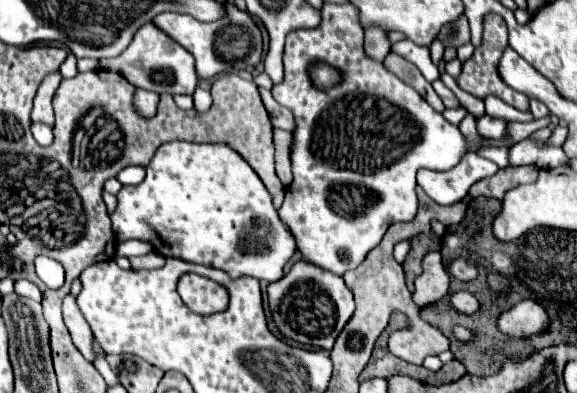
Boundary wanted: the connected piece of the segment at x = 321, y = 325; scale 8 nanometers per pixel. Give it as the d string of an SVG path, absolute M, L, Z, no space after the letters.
M308 261L294 263L280 281L268 285L268 303L272 321L284 339L324 351L332 349L338 333L354 313L354 299L344 279Z

